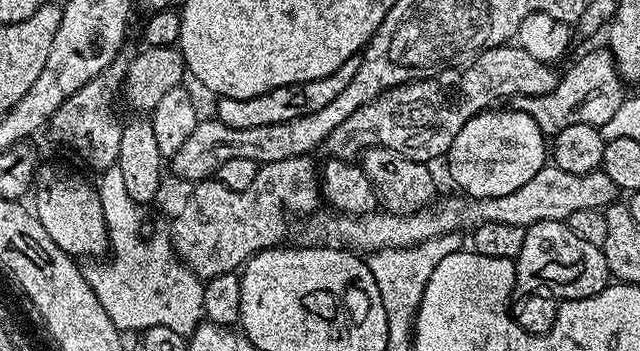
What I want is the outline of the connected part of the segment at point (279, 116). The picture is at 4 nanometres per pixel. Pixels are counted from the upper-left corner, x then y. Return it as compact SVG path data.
M360 56L347 59L343 67L337 71L331 71L321 79L311 79L304 85L284 85L275 87L263 95L255 95L251 99L231 99L222 97L216 103L216 120L223 122L227 127L267 127L275 123L287 123L291 119L299 119L303 115L315 115L315 111L323 111L327 103L332 103L335 98L355 79L355 71L359 71Z

